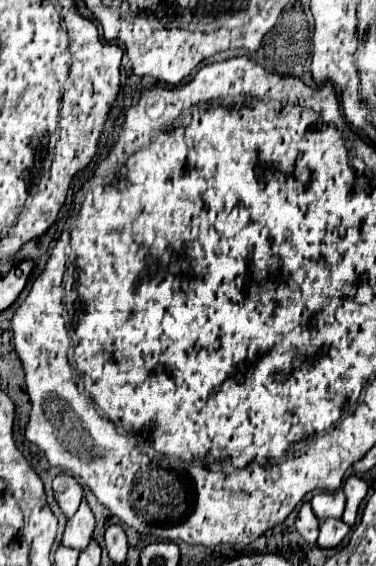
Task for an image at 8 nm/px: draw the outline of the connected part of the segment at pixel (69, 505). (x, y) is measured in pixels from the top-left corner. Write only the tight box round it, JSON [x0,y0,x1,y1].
[53,474,83,518]

